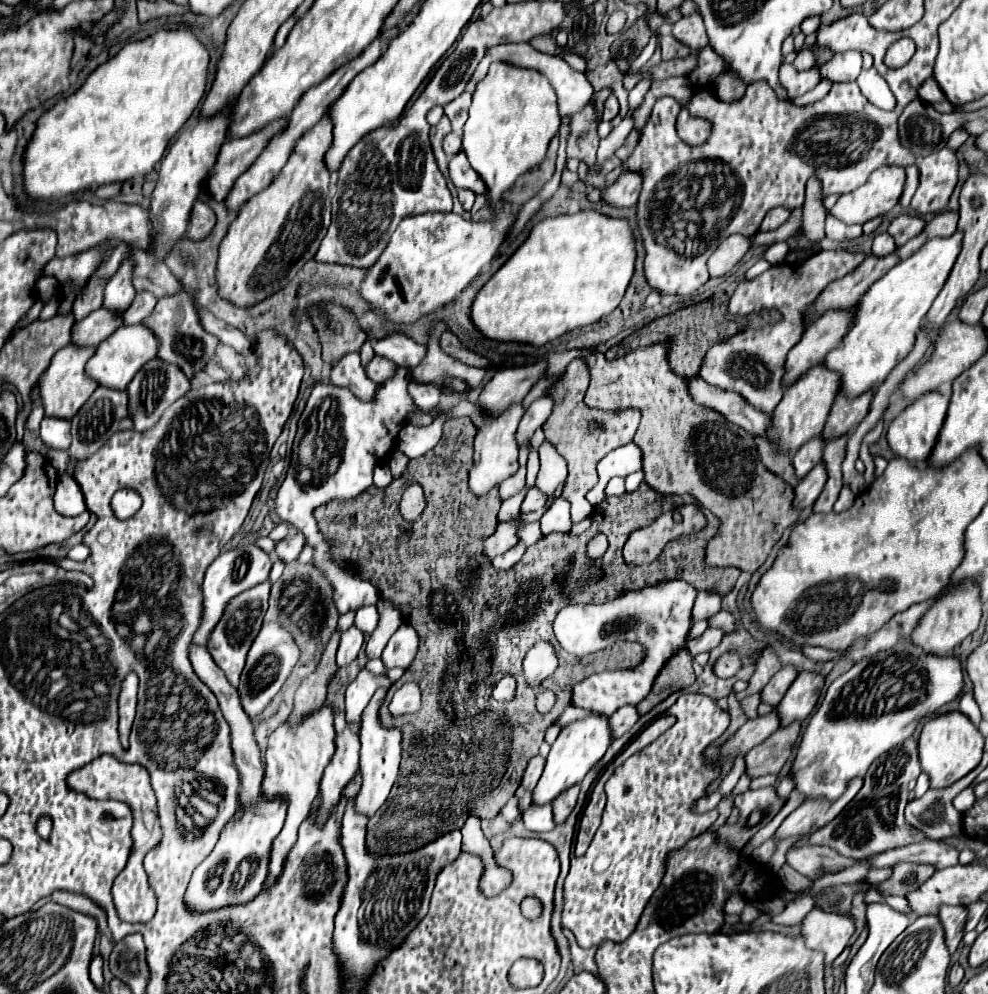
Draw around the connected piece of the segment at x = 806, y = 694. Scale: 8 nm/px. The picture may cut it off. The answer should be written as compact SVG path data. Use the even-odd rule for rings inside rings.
M800 672L792 682L792 686L788 688L788 692L784 694L784 698L780 700L780 704L776 706L780 728L792 722L806 720L820 698L822 686L824 686L824 676L812 672Z

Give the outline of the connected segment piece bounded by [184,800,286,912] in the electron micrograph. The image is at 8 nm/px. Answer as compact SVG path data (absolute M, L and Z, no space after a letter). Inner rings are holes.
M260 800L254 806L248 806L236 820L230 820L214 850L206 856L206 860L194 870L192 880L186 890L186 906L198 912L212 912L228 906L242 906L252 902L260 892L262 884L268 874L268 856L270 856L270 842L282 830L286 818L286 802L284 800ZM240 864L248 864L248 872L242 876L236 874Z

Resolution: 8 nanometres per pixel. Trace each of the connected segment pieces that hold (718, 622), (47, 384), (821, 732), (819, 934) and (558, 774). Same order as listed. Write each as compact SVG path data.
M721 610L718 614L709 619L709 627L721 628L726 633L732 634L736 629L735 622L736 619L732 614Z
M72 344L64 346L62 350L58 350L54 354L50 368L38 380L38 396L40 396L40 404L44 408L44 416L70 420L80 410L80 406L92 396L92 392L98 388L98 384L84 376L84 366L92 354L94 354L94 348L78 348Z
M908 640L892 646L882 654L876 654L874 658L866 658L866 662L858 662L858 666L852 666L846 674L830 684L822 704L810 718L798 746L798 754L790 768L794 788L806 798L824 796L828 800L838 800L846 792L852 778L864 778L868 766L878 756L908 740L924 716L948 704L962 692L962 684L962 668L954 656L938 658L932 654L924 654L916 646L910 646Z
M816 906L802 920L802 934L806 938L806 946L822 950L826 954L826 964L830 964L848 946L850 936L854 934L854 922L848 916L824 912Z
M606 716L586 718L586 720L578 720L578 722L572 722L572 724L564 726L560 736L552 744L552 750L550 750L548 758L546 758L546 768L544 768L536 788L532 792L532 802L538 804L538 806L550 804L558 794L562 794L564 790L568 790L574 784L580 784L584 780L584 776L588 774L588 770L596 762L602 760L610 742L612 742L612 734L610 734Z

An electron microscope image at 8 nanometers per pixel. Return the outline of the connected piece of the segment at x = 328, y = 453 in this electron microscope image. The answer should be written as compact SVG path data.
M398 368L394 378L380 386L376 402L362 402L354 394L350 394L350 390L340 386L316 384L298 420L298 434L292 446L294 452L290 458L286 478L278 488L274 510L282 522L292 524L298 532L304 534L306 546L314 548L312 566L318 568L330 582L334 590L332 600L338 614L376 604L379 593L370 582L360 580L358 574L354 574L354 570L330 560L328 542L318 532L312 510L334 498L354 498L372 484L374 466L386 460L386 456L392 452L392 448L396 446L398 432L406 424L408 414L414 410L414 402L408 394L408 382L410 372Z

